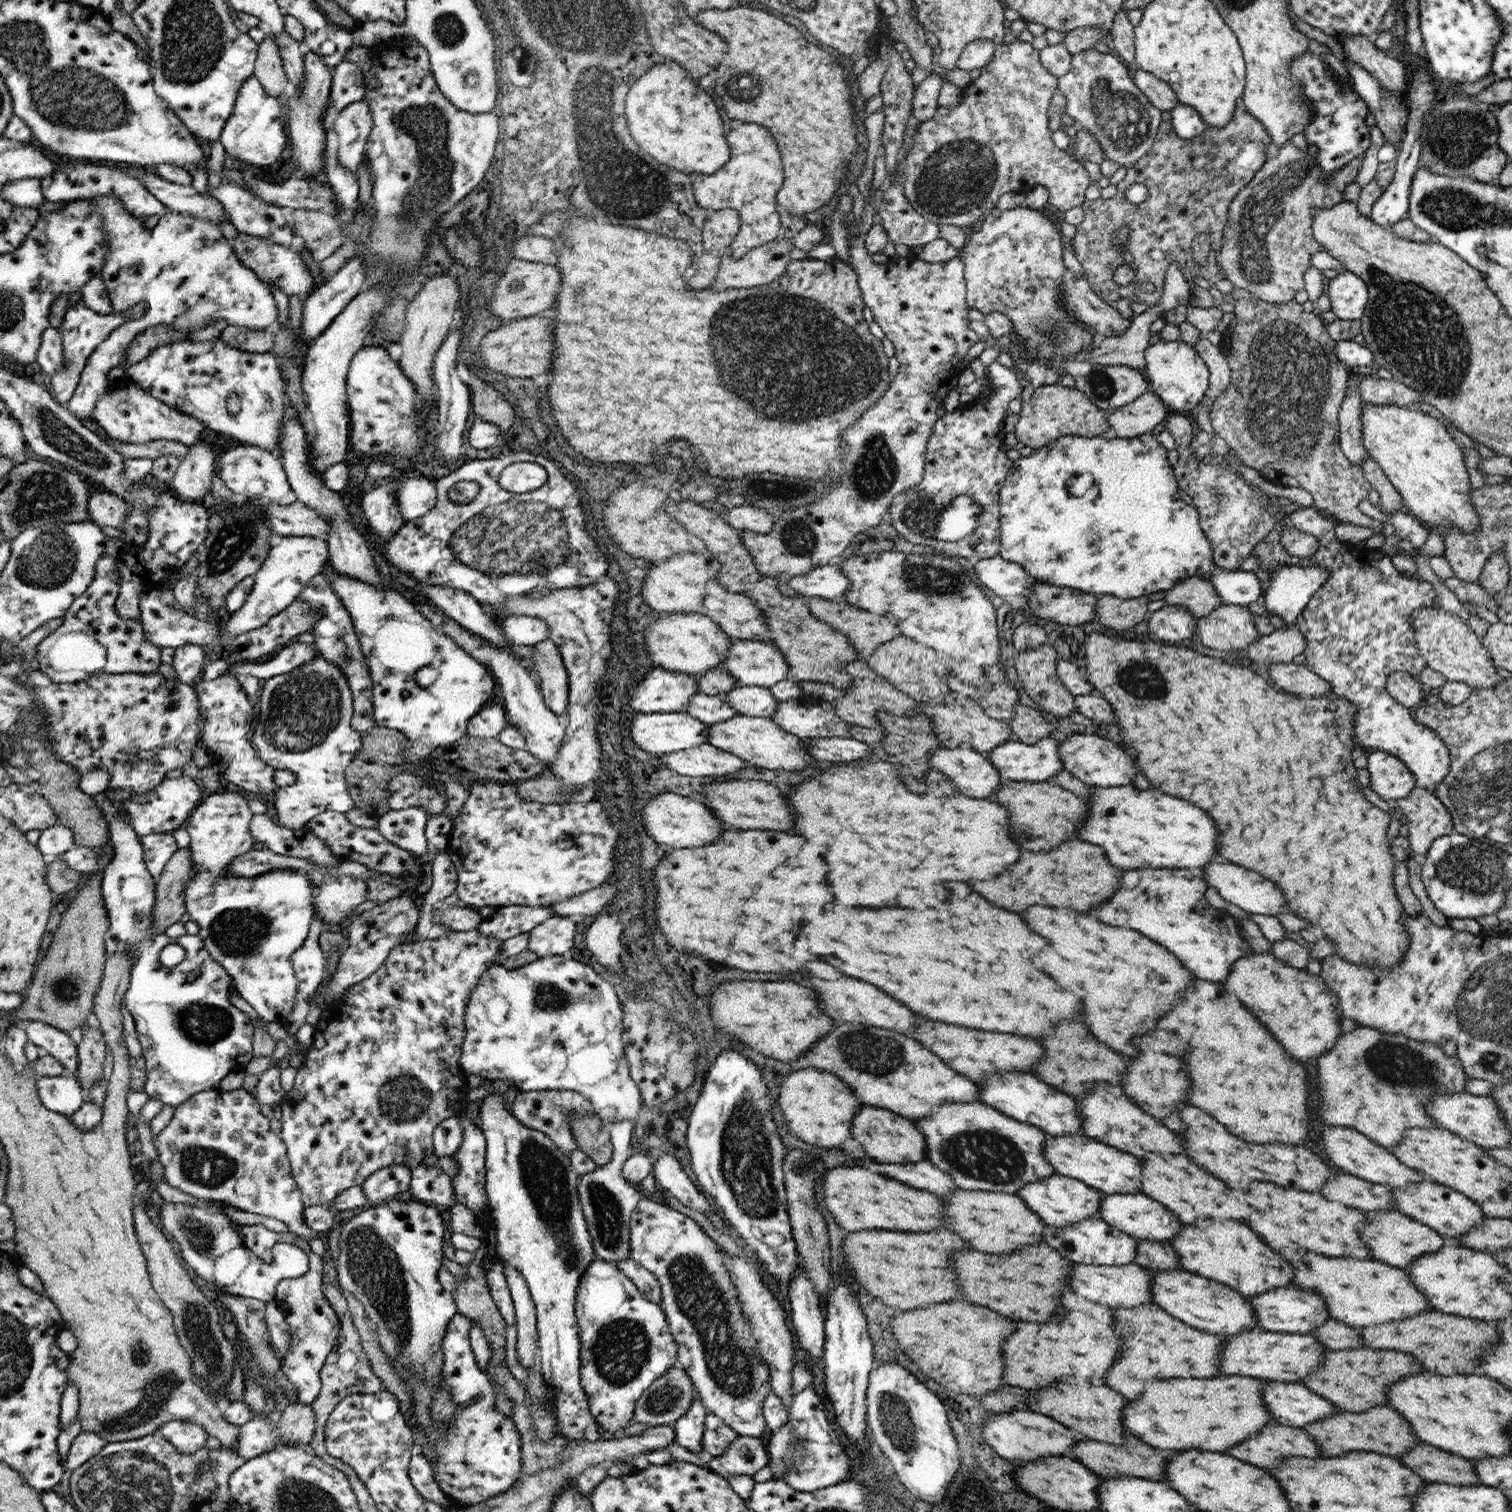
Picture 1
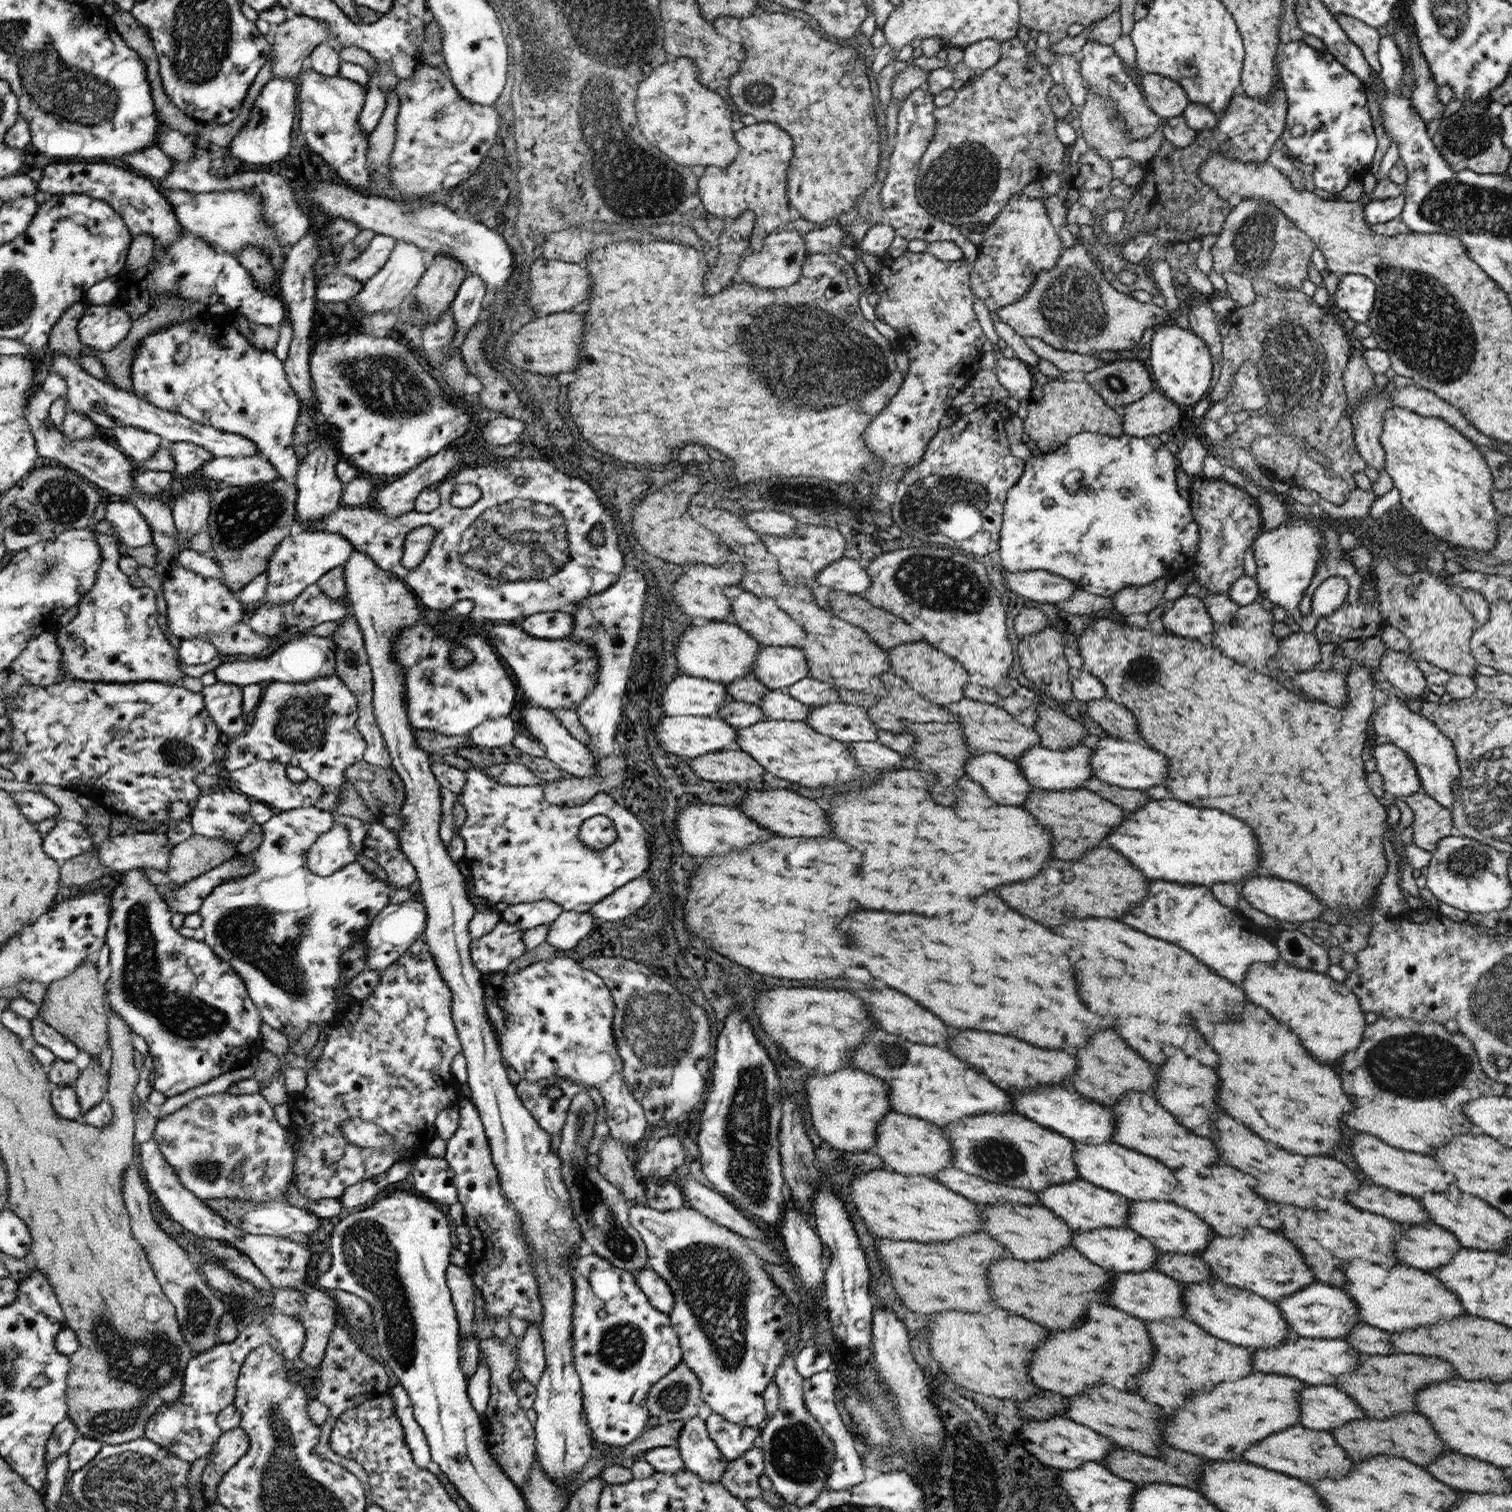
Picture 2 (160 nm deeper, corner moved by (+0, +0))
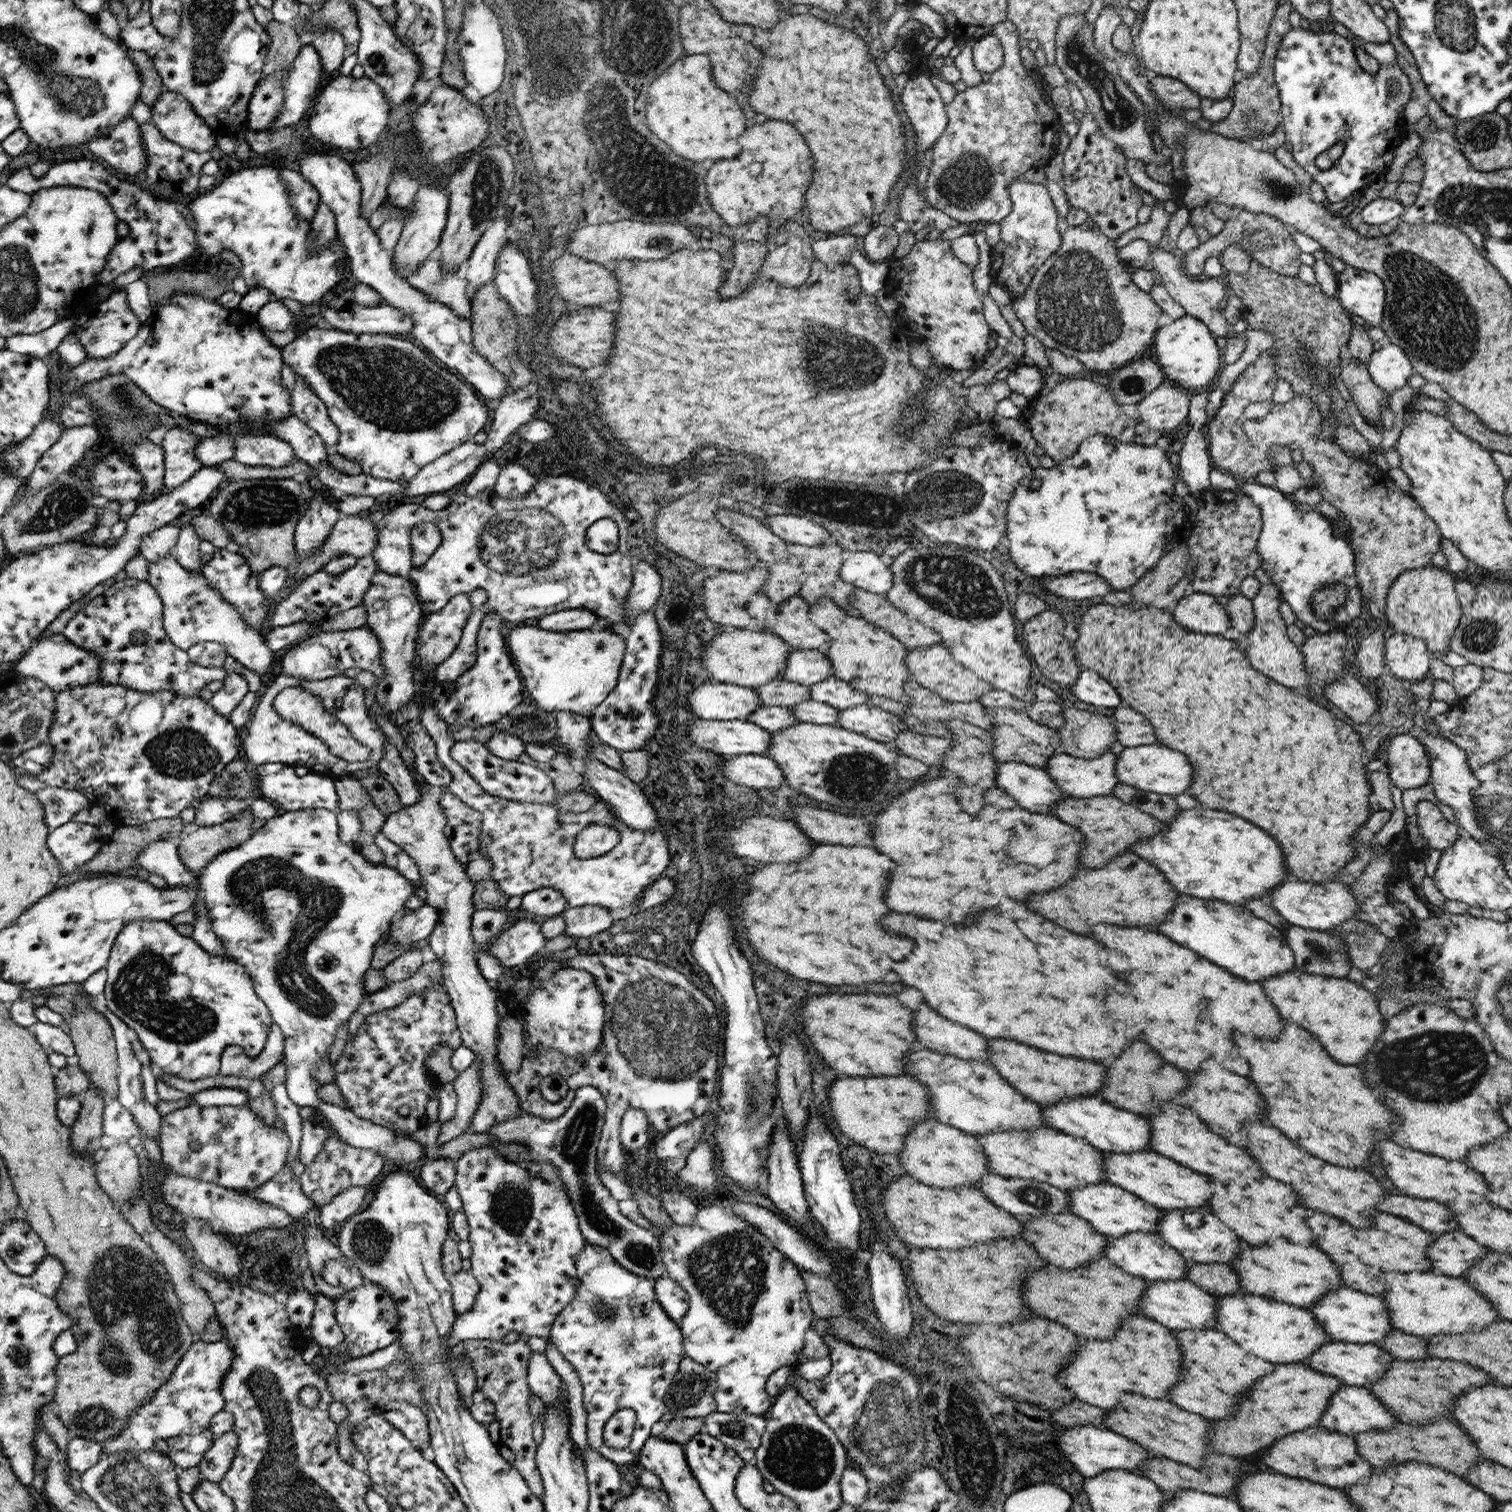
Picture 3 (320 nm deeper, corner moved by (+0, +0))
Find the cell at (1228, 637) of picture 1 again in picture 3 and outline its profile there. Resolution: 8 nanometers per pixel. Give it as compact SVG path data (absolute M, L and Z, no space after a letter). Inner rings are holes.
M1258 568L1252 574L1260 583L1261 588L1256 597L1252 599L1252 612L1256 616L1256 623L1254 623L1255 627L1250 632L1245 633L1249 642L1244 654L1248 656L1248 660L1256 670L1270 676L1278 684L1284 684L1288 688L1309 688L1308 671L1304 666L1304 658L1302 658L1298 646L1290 640L1287 626L1285 626L1282 618L1280 618L1280 612L1278 612L1278 607L1283 601L1280 592L1278 592L1278 586L1266 574L1267 572L1262 568Z

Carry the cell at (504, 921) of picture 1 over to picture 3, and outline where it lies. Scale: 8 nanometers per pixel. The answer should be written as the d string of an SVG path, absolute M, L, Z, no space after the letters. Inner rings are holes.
M554 887L527 892L522 897L519 906L520 912L524 912L525 917L536 920L545 920L560 915L567 907L567 900L564 895Z

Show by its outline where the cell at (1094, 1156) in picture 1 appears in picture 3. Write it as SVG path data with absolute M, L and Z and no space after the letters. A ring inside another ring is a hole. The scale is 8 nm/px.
M1152 1150L1142 1152L1105 1153L1105 1178L1125 1191L1132 1192L1139 1199L1166 1211L1177 1209L1201 1208L1207 1209L1208 1200L1212 1198L1209 1182L1211 1178L1205 1174L1193 1171L1182 1166L1167 1156L1158 1154Z

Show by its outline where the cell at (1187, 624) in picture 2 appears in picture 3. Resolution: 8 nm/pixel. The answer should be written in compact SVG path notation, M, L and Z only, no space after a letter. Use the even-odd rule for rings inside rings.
M1204 593L1183 597L1174 610L1174 620L1192 632L1209 635L1220 635L1231 627L1224 606Z

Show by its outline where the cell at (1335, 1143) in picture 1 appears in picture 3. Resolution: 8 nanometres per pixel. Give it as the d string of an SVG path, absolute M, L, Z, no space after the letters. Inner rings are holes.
M1390 1140L1380 1142L1382 1166L1386 1168L1388 1178L1401 1194L1424 1200L1431 1198L1432 1200L1452 1201L1456 1200L1456 1197L1460 1197L1462 1193L1472 1193L1474 1196L1476 1193L1480 1196L1488 1193L1489 1184L1486 1179L1464 1161L1454 1161L1441 1156L1416 1152L1416 1149L1408 1148L1404 1152L1402 1150L1404 1150L1402 1146L1398 1146Z

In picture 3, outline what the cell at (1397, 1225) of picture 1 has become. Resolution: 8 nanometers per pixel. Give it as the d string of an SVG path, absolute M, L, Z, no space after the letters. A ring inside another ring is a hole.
M1460 1229L1438 1234L1433 1242L1427 1248L1432 1266L1438 1272L1454 1278L1464 1276L1464 1272L1468 1272L1476 1260L1482 1260L1490 1251Z

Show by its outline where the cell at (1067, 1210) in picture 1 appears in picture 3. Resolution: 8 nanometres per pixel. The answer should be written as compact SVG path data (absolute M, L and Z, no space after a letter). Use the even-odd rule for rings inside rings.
M1112 1183L1089 1184L1085 1187L1067 1190L1069 1194L1068 1213L1087 1220L1092 1228L1111 1237L1124 1236L1130 1232L1157 1232L1157 1224L1164 1211L1144 1202L1132 1192L1125 1191Z

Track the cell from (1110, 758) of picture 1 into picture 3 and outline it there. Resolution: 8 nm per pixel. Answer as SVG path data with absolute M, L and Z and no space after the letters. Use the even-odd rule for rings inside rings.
M1150 744L1126 747L1117 755L1115 771L1120 783L1135 786L1150 792L1180 796L1189 792L1192 786L1192 764L1188 764L1186 756L1167 746Z

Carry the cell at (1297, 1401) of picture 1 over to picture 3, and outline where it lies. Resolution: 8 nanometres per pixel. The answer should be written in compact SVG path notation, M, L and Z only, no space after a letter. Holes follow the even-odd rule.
M1343 1385L1337 1389L1338 1392L1331 1396L1330 1404L1326 1412L1319 1420L1320 1426L1324 1426L1328 1430L1336 1430L1348 1436L1360 1434L1360 1432L1368 1432L1369 1430L1388 1430L1400 1423L1399 1418L1385 1407L1384 1403L1373 1395L1366 1387Z

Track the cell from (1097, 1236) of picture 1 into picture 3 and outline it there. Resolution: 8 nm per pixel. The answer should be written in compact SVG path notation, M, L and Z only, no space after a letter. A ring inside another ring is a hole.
M1130 1232L1124 1236L1111 1237L1103 1256L1128 1274L1147 1281L1184 1279L1191 1264L1175 1248L1166 1244L1158 1233L1150 1232Z

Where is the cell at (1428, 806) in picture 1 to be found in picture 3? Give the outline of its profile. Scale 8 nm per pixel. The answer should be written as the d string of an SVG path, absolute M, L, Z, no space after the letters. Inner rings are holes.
M1421 800L1417 803L1416 812L1420 834L1426 838L1429 849L1443 851L1459 839L1458 824L1449 822L1436 804Z

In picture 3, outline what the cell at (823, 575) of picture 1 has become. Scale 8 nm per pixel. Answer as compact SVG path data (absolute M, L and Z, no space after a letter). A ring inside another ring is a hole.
M856 551L848 554L844 566L840 567L838 578L852 584L858 591L885 595L892 589L895 576L892 569L884 564L874 552Z

